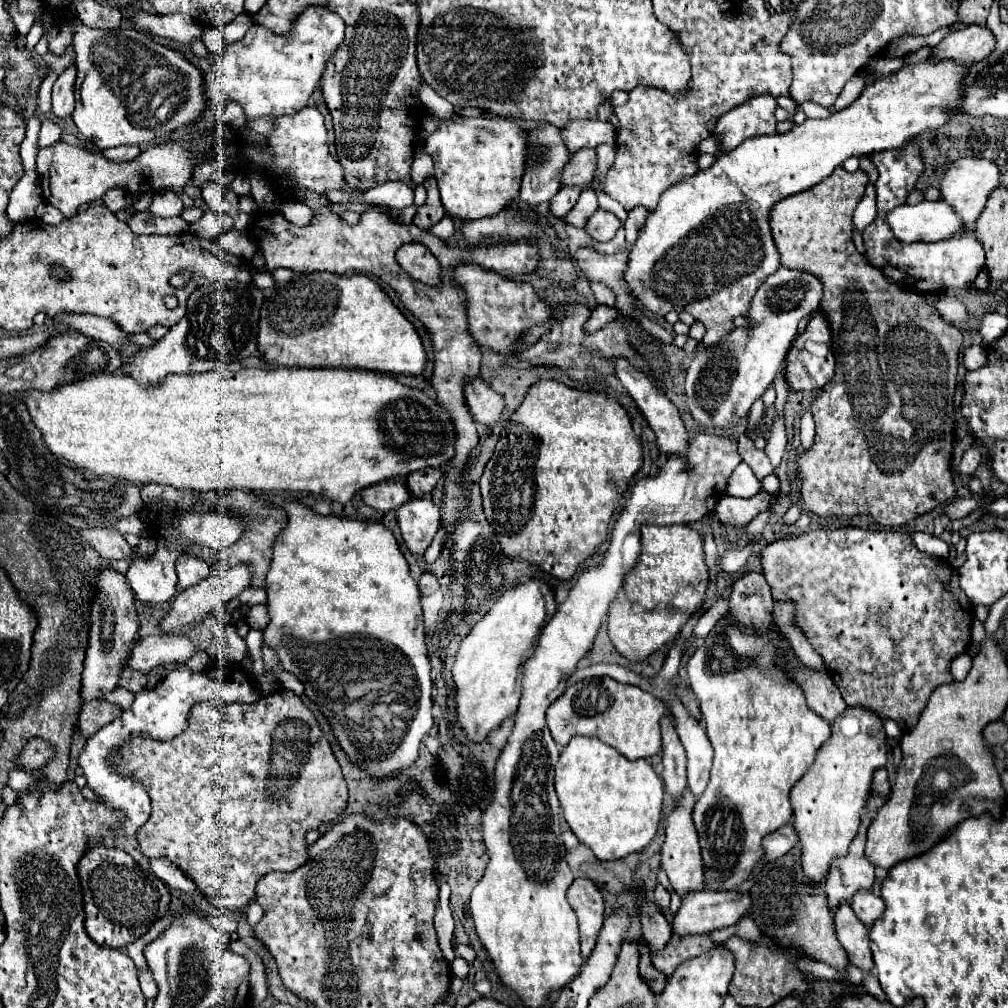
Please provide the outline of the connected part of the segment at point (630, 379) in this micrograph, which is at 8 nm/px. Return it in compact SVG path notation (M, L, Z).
M618 357L616 359L616 377L620 379L622 387L632 395L632 399L638 403L640 411L644 413L648 425L654 429L656 433L656 441L658 441L658 447L660 451L664 451L666 455L672 455L672 453L678 453L678 455L684 455L686 449L688 449L688 433L682 425L682 419L678 415L678 409L672 405L672 401L652 383L652 379L642 373L640 369L636 369L628 359L624 357Z

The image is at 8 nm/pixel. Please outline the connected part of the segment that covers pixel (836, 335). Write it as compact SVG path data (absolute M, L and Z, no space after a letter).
M842 166L836 167L834 173L830 177L826 177L824 181L820 181L818 185L814 185L812 189L806 189L802 193L796 193L788 199L782 199L780 203L774 205L774 209L770 211L770 227L772 227L772 237L776 247L780 249L780 261L784 267L788 269L800 269L800 271L810 271L816 277L820 277L822 285L824 285L824 299L820 303L820 309L828 315L828 321L832 325L832 351L836 357L836 375L834 379L822 387L820 395L814 399L812 403L812 415L816 421L816 437L814 437L814 445L804 451L802 455L798 455L796 459L796 467L798 467L798 475L802 477L802 497L800 497L800 505L804 511L814 513L818 517L854 517L854 515L872 515L880 525L888 525L888 527L898 527L898 525L906 525L912 519L932 511L938 505L944 505L952 499L956 499L956 485L952 479L952 471L950 471L950 459L952 459L952 451L954 451L954 429L956 429L956 417L954 417L954 391L956 391L956 371L958 371L958 351L962 347L962 333L958 333L958 329L954 325L948 325L942 321L942 317L938 315L938 311L932 307L932 303L928 303L926 299L922 299L918 293L908 291L900 285L890 285L884 275L880 271L876 271L854 247L852 241L852 213L858 205L858 201L864 195L864 189L868 185L868 175L858 169L854 173L844 171Z

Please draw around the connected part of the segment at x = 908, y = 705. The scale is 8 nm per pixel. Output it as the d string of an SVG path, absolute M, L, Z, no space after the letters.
M846 527L846 529L834 529L834 531L808 531L802 535L790 535L786 539L778 539L778 541L770 543L764 549L762 567L764 567L766 579L772 587L774 599L776 601L778 599L792 599L796 603L796 621L798 621L800 629L810 639L814 649L822 655L828 671L832 671L832 679L834 679L836 687L840 689L840 693L848 705L866 707L866 709L874 711L876 715L880 715L882 719L894 719L898 725L902 725L900 729L908 733L918 723L920 713L924 711L932 691L940 685L952 683L950 661L958 653L968 649L974 607L968 601L968 597L964 595L964 591L960 591L960 585L956 581L956 571L948 565L948 561L916 549L916 545L912 543L908 533L902 533L902 531L896 531L896 533L894 531L864 531L864 529L856 529L856 527Z

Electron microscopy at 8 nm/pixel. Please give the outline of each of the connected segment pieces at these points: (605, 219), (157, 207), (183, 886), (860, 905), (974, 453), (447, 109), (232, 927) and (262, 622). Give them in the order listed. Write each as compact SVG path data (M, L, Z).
M598 209L598 211L588 219L586 231L588 231L588 235L590 235L594 241L610 241L620 227L622 227L622 221L620 221L614 213L604 211L604 209Z
M160 191L152 197L152 205L150 205L150 213L154 217L174 217L182 213L182 201L178 199L176 193L172 191Z
M150 859L150 869L154 871L154 875L158 879L162 879L168 887L178 889L190 897L196 897L196 885L192 883L192 879L188 879L174 863L170 863L168 859Z
M858 891L852 899L852 909L856 913L856 917L870 927L878 917L882 917L884 913L884 901L880 895L872 893L872 891Z
M970 447L970 449L966 449L966 453L960 461L960 471L964 475L972 475L976 471L976 467L980 465L980 461L982 461L982 453L976 447Z
M426 83L420 87L420 99L426 105L428 113L440 119L449 120L455 115L454 107Z
M218 915L218 917L206 917L216 929L220 929L220 931L224 931L224 933L234 933L236 931L236 921L232 921L232 919L228 919L228 917L224 917L224 915Z
M256 605L250 609L248 613L248 623L256 629L264 629L268 623L268 615L266 615L266 607L264 605Z

